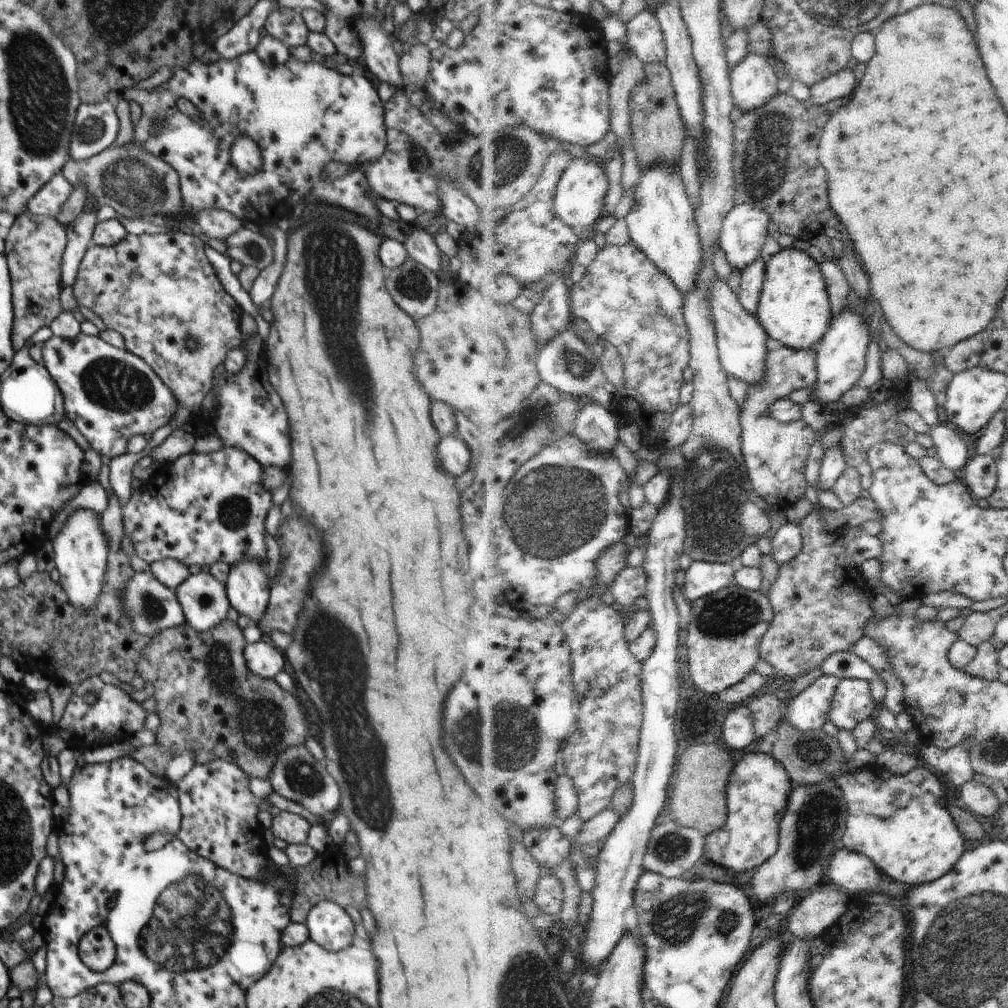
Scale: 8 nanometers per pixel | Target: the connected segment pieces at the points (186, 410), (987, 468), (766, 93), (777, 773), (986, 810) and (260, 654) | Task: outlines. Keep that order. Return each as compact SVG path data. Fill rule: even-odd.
M175 229L155 234L128 233L118 244L89 248L79 264L77 279L72 286L78 306L86 306L102 319L108 329L119 332L124 337L125 349L143 358L174 393L179 400L177 412L169 423L174 427L181 427L198 414L204 397L213 387L216 368L230 351L243 346L240 331L243 311L222 287L204 253L204 244L194 234ZM190 339L196 342L195 348L186 345Z
M992 453L973 455L962 469L961 473L963 475L962 484L967 485L970 492L974 492L976 497L988 498L990 494L994 492L997 485L997 463L994 461Z
M751 53L740 66L733 70L733 95L736 105L743 108L746 113L753 113L768 106L780 94L778 80L780 78L775 68L772 68L770 58Z
M773 753L745 755L729 782L729 819L724 827L707 837L707 858L738 872L759 868L768 862L780 850L781 828L795 789L785 764Z
M970 779L960 788L960 798L966 809L980 816L992 817L1000 810L1001 804L996 793L983 783Z
M265 637L247 644L244 654L247 667L263 679L274 679L286 664L283 652Z

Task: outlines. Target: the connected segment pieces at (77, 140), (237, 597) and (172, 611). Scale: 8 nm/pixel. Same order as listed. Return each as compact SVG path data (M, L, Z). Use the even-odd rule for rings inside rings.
M106 102L90 106L80 103L69 144L69 158L83 161L105 151L114 142L119 127L114 104Z
M242 559L229 570L227 579L225 580L225 587L228 600L232 607L234 607L240 615L248 616L250 624L257 624L262 618L263 612L266 610L271 585L264 565L267 563L262 559Z
M151 571L136 573L127 582L123 593L123 611L131 618L135 631L141 635L155 635L185 623L185 614L175 590L162 584Z

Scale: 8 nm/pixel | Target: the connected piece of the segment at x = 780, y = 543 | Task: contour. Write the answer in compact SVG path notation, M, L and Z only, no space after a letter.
M787 522L772 539L774 558L782 565L801 555L805 545L803 525Z

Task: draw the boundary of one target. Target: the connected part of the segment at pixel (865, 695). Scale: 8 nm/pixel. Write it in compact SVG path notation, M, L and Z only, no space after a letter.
M843 679L833 702L830 721L838 728L853 731L882 710L872 696L870 681Z

